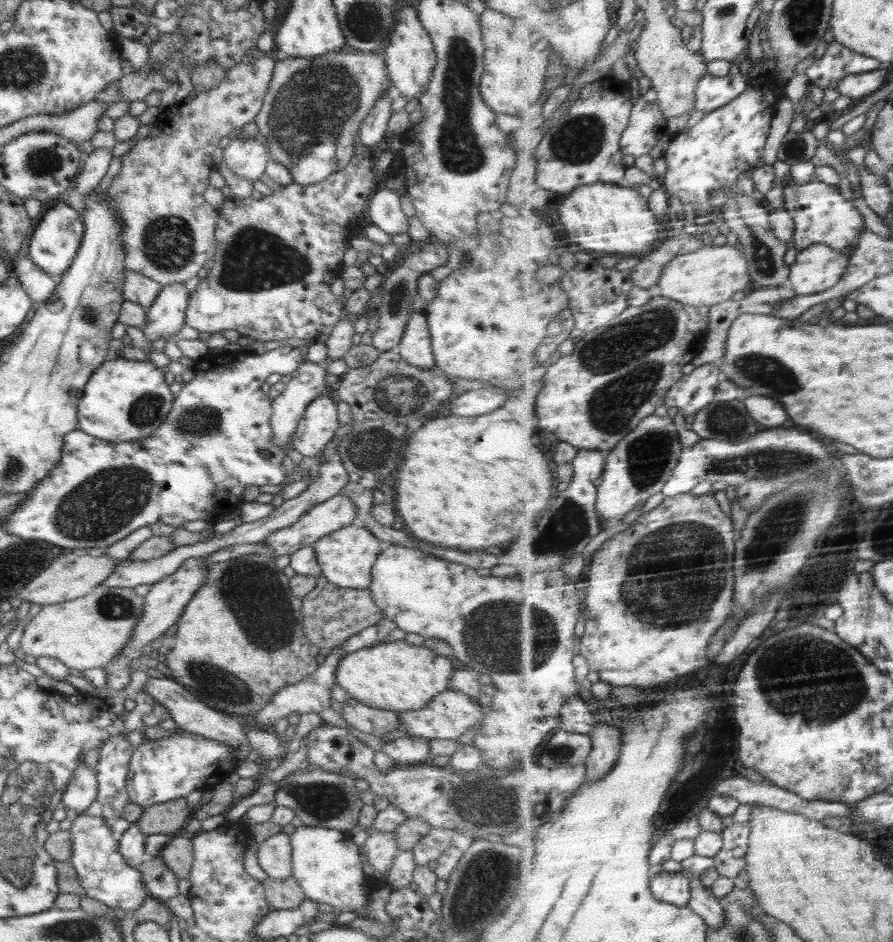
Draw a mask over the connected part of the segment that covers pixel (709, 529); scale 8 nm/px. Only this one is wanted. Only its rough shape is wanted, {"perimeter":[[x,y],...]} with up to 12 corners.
{"perimeter":[[666,497],[594,554],[581,655],[614,686],[710,664],[735,520]]}

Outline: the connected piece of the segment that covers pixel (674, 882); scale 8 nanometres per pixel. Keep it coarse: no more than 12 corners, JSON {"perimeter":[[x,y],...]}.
{"perimeter":[[684,871],[653,877],[656,899],[688,906],[692,881]]}

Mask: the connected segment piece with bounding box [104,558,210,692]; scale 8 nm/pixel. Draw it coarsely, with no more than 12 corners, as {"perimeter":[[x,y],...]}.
{"perimeter":[[187,558],[151,585],[131,640],[108,666],[107,687],[131,682],[128,664],[177,624],[209,565]]}

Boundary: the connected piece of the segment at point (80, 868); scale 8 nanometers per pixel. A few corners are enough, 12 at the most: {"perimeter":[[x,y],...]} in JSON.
{"perimeter":[[78,814],[70,862],[121,916],[148,897],[102,816]]}

